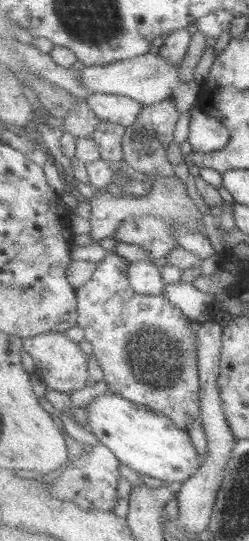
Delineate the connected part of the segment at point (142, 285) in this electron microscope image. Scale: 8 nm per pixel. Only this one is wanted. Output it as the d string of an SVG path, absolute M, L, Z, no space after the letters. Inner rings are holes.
M150 260L132 263L130 268L132 285L139 293L146 295L163 295L168 283L163 278L162 268Z

